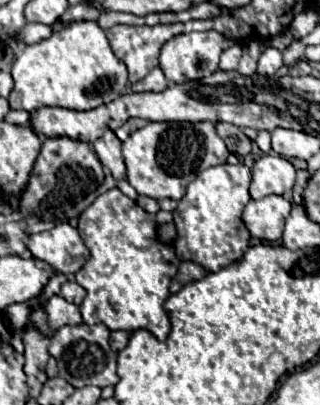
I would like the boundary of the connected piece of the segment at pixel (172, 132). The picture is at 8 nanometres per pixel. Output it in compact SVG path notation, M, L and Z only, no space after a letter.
M210 121L200 123L148 123L146 127L134 131L122 143L122 155L128 167L128 183L138 191L138 195L152 197L156 201L170 197L182 199L186 185L212 165L226 163L228 149L222 139L216 135L216 129Z

